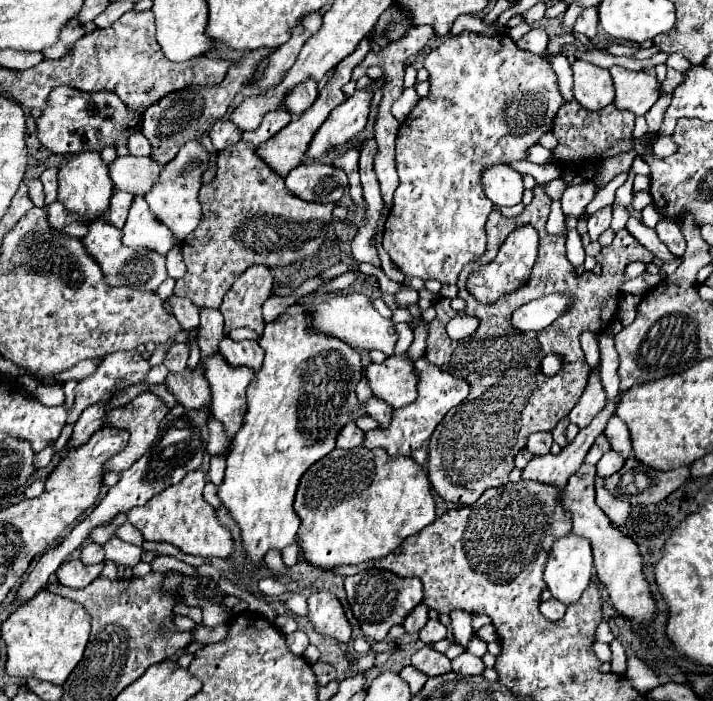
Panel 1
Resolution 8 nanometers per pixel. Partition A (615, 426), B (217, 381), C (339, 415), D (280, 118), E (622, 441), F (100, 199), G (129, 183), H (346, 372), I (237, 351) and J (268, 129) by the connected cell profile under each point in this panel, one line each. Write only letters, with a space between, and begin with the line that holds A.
A E
B
C H
D J
F
G
I

